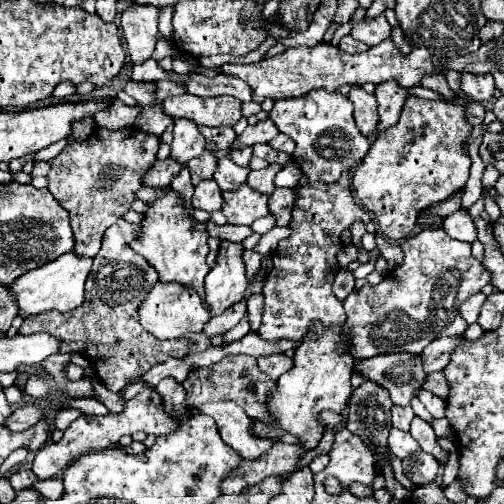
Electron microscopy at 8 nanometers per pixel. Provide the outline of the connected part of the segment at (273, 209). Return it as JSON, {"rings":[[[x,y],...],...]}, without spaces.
{"rings":[[[276,188],[270,194],[268,208],[270,208],[270,214],[276,218],[278,226],[288,226],[290,204],[294,204],[294,188]]]}

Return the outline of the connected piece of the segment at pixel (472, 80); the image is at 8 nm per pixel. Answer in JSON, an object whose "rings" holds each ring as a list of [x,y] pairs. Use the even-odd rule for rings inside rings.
{"rings":[[[462,74],[462,94],[476,102],[488,102],[494,94],[492,74]]]}

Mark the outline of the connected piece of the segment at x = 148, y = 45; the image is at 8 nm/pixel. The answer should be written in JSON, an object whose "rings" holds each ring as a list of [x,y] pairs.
{"rings":[[[130,6],[122,14],[122,30],[124,30],[130,60],[134,64],[148,60],[154,52],[154,46],[156,46],[158,8],[154,8],[154,6]]]}

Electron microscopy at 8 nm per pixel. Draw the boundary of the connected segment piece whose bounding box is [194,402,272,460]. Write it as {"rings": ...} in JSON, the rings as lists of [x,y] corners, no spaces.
{"rings":[[[204,402],[194,406],[194,410],[212,416],[218,424],[222,440],[242,458],[254,460],[254,456],[262,456],[262,452],[266,452],[266,448],[272,444],[272,440],[252,436],[252,418],[248,418],[246,412],[242,412],[242,408],[238,408],[234,402]]]}

